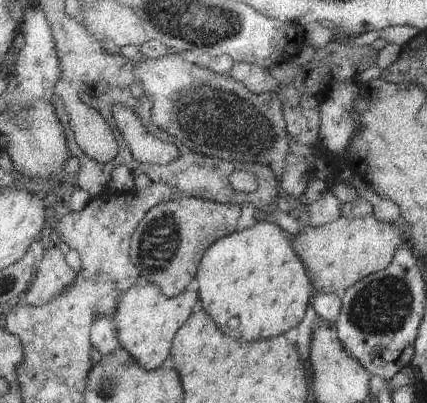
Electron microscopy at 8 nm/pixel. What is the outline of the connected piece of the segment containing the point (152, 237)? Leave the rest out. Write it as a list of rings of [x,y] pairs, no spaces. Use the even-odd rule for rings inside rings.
[[[184,194],[180,199],[166,201],[152,209],[136,230],[132,240],[132,259],[145,281],[162,287],[168,297],[180,297],[181,293],[196,286],[207,251],[220,239],[238,233],[240,215],[240,204],[218,203],[205,196]]]

